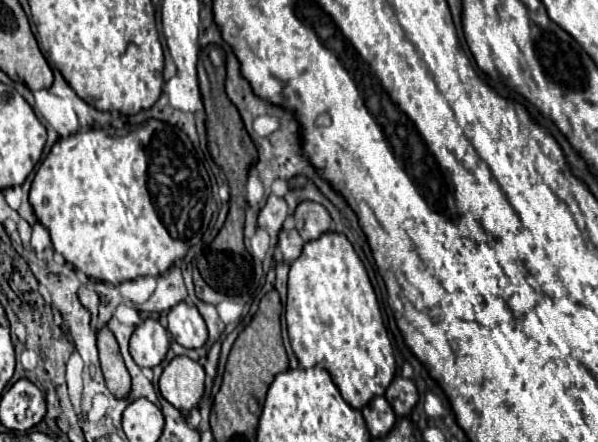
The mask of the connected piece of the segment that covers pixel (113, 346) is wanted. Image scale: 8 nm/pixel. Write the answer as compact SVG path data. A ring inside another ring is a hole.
M109 328L99 330L97 348L99 348L99 358L101 358L101 368L103 368L107 388L115 398L125 398L131 390L131 376L119 354L117 340Z

